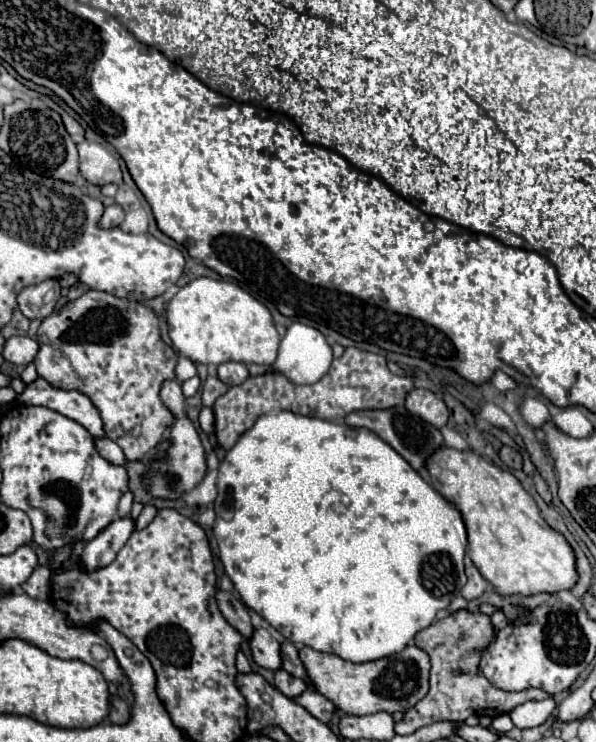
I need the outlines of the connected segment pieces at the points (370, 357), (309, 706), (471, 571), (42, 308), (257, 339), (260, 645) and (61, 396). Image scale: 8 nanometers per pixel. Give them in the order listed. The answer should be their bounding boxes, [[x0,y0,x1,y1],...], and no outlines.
[[215,347,413,451],[295,689,335,723],[461,557,487,601],[17,279,61,319],[167,277,279,365],[247,627,281,669],[19,377,105,439]]

